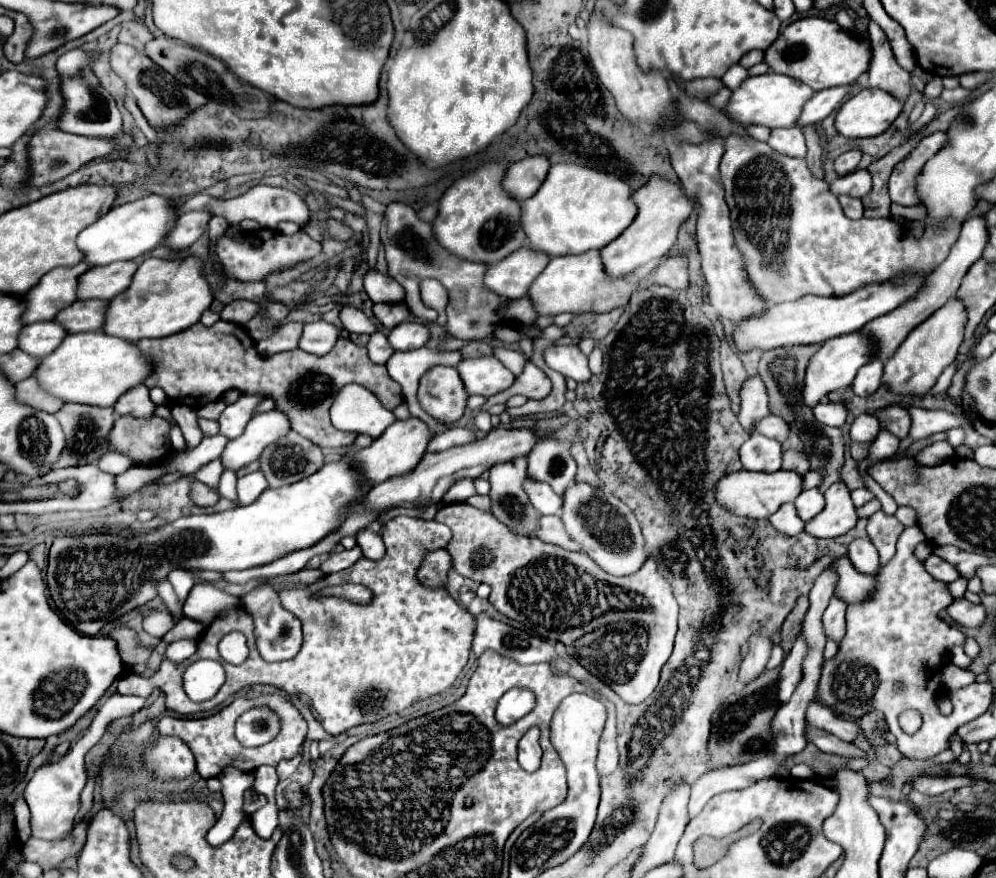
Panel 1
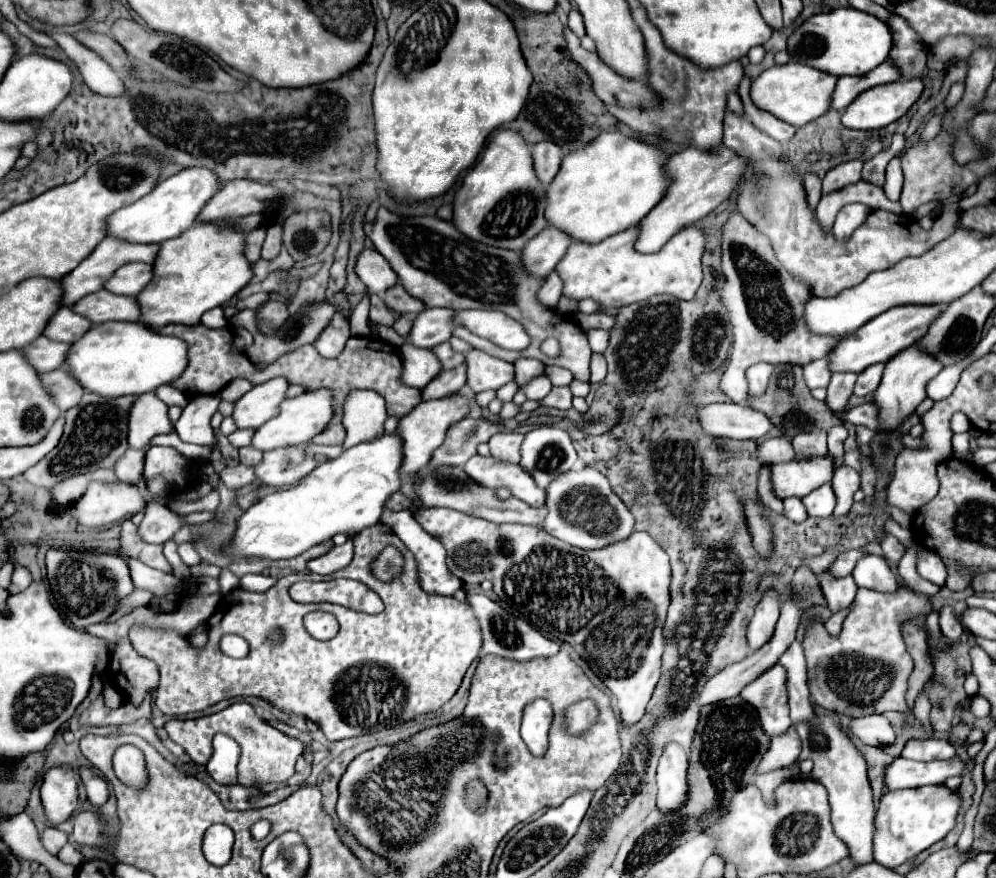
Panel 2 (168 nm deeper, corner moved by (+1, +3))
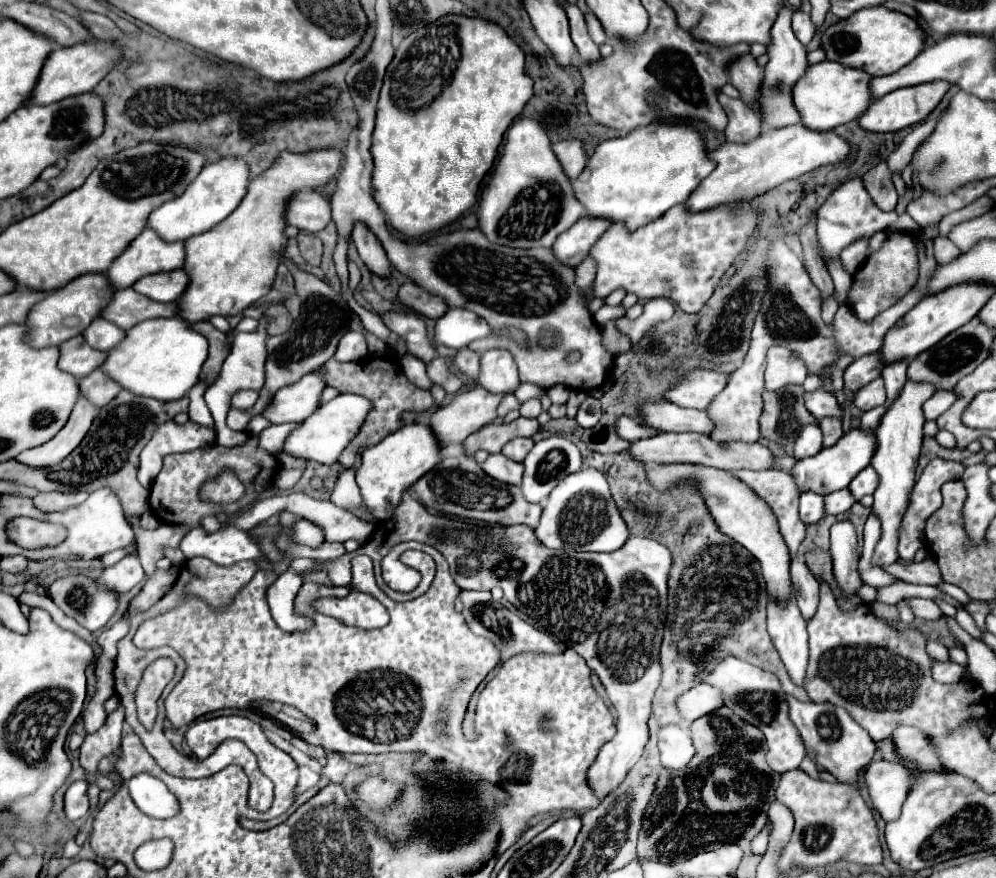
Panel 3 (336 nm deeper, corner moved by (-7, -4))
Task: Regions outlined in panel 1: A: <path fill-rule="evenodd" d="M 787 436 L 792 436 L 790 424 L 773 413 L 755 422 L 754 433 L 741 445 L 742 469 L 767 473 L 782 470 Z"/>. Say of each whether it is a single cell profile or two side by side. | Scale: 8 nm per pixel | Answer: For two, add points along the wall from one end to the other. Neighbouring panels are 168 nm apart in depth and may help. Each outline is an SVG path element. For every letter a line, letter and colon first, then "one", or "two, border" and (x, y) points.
A: two, border (754, 433), (760, 433), (783, 444)

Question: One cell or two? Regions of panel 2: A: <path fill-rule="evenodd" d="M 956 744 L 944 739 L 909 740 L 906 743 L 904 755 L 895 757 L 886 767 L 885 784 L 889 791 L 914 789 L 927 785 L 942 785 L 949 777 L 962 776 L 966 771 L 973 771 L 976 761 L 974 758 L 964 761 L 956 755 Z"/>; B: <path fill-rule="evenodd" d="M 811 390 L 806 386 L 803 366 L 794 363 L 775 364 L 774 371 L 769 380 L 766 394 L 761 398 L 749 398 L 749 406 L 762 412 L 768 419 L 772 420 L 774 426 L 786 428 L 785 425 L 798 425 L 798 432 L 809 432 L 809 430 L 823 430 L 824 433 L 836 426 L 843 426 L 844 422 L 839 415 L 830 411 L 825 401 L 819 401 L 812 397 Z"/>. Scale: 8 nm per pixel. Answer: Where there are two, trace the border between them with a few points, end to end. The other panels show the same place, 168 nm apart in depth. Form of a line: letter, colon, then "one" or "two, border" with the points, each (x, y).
A: two, border (903, 755), (923, 761), (956, 756)
B: one

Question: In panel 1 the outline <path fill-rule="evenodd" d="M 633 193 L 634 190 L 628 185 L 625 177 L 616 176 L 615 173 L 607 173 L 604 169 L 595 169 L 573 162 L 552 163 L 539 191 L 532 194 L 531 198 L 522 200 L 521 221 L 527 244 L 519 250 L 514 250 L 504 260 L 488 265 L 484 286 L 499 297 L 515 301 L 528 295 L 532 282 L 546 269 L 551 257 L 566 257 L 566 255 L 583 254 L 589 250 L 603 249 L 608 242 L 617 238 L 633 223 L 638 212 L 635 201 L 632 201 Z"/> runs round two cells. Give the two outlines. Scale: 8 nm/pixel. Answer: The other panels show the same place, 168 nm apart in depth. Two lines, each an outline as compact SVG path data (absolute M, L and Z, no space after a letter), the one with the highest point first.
M573 162L552 163L549 167L549 172L545 181L543 181L543 185L539 187L539 191L532 194L531 198L522 200L523 214L521 221L523 223L526 243L530 249L534 249L536 252L546 253L548 257L566 257L566 255L583 254L589 252L589 250L603 249L603 247L607 246L608 242L617 238L631 223L633 223L633 219L635 219L638 212L635 201L632 201L633 193L634 190L632 186L628 185L628 181L625 180L625 177L616 176L615 173L607 173L604 169L595 169L588 165L580 165Z
M523 245L504 260L488 265L484 286L499 297L510 301L528 295L532 282L551 261L546 253L540 253Z

